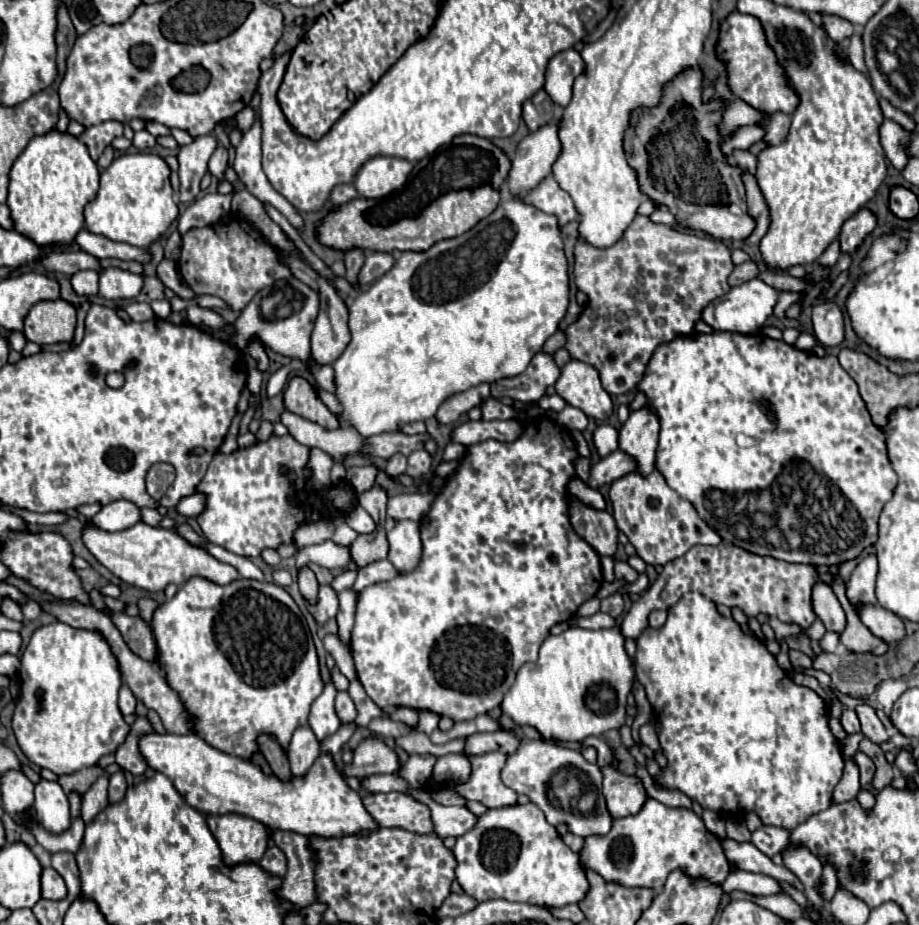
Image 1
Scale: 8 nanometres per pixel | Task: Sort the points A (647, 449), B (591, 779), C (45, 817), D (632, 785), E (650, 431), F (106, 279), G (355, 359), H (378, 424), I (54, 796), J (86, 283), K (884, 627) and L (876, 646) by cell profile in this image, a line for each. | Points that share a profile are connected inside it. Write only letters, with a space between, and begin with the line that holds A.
A E
B
C I
D
F
G H
J
K
L

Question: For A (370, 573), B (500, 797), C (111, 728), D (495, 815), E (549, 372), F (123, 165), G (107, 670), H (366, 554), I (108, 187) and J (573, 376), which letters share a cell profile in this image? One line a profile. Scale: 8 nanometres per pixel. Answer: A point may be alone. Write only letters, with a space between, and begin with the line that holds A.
A
B
C G
D
E
F I
H
J

